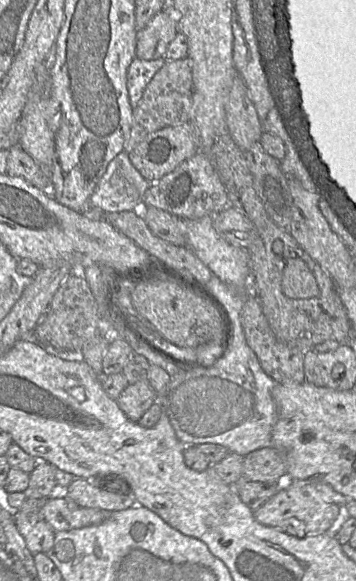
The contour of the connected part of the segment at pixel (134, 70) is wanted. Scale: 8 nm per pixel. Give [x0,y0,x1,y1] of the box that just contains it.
[127,56,165,108]

